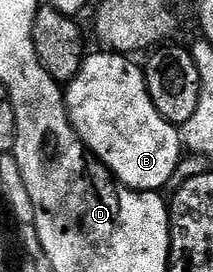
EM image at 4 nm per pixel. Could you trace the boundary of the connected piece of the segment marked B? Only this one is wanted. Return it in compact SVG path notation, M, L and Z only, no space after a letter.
M91 52L83 60L78 74L65 86L66 113L70 117L70 126L86 144L87 150L114 174L115 181L130 188L127 190L143 193L165 190L184 154L179 126L168 123L164 115L156 111L156 103L152 103L148 95L146 74L139 62L137 65L134 59L121 53L101 52Z

